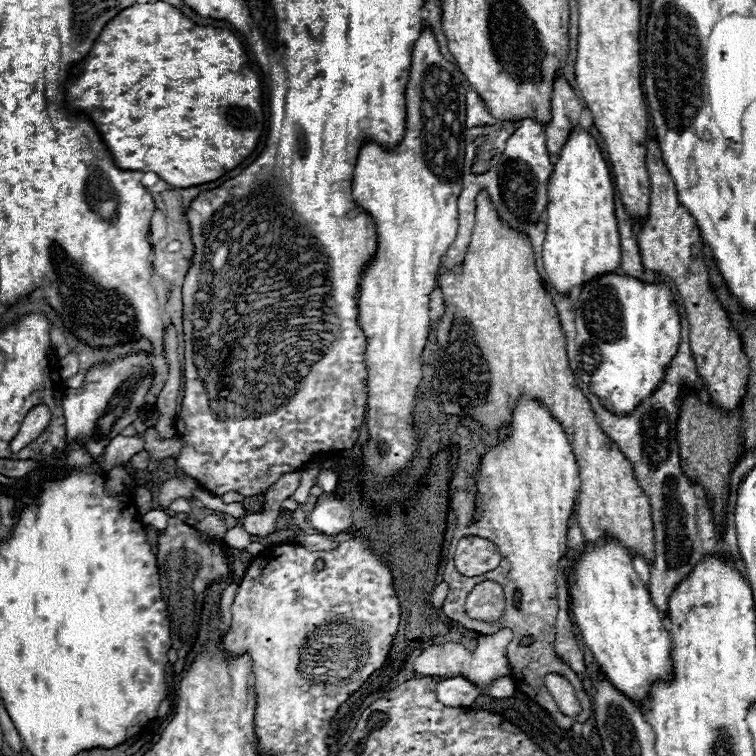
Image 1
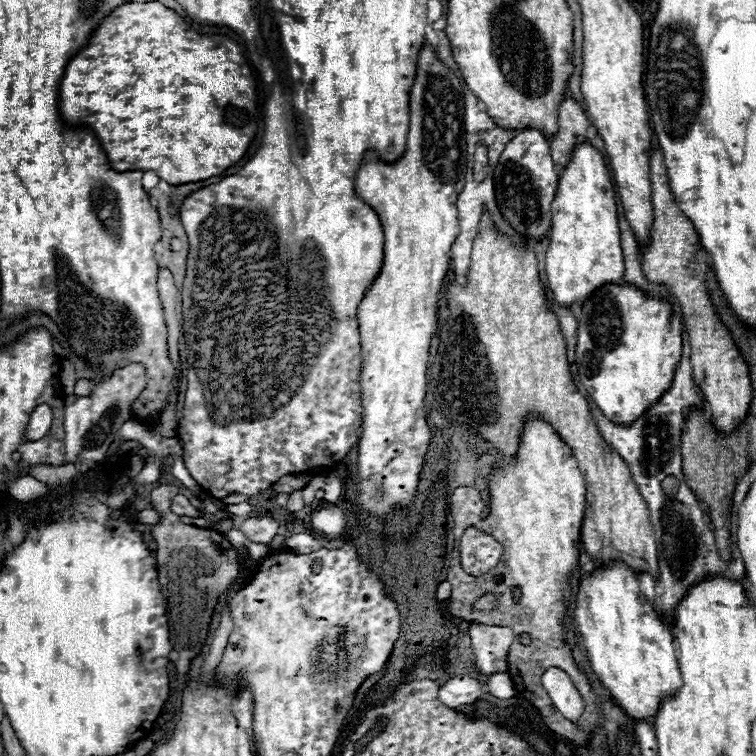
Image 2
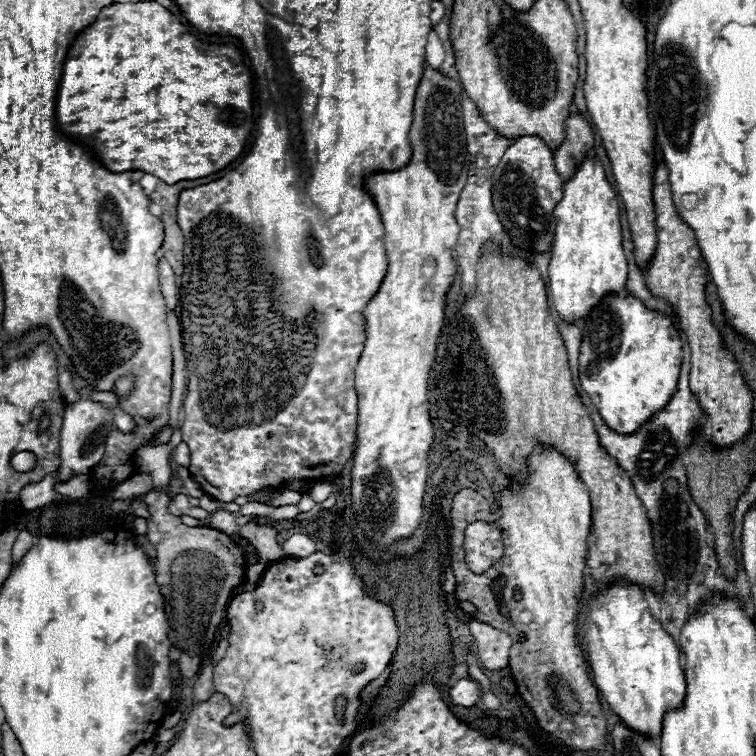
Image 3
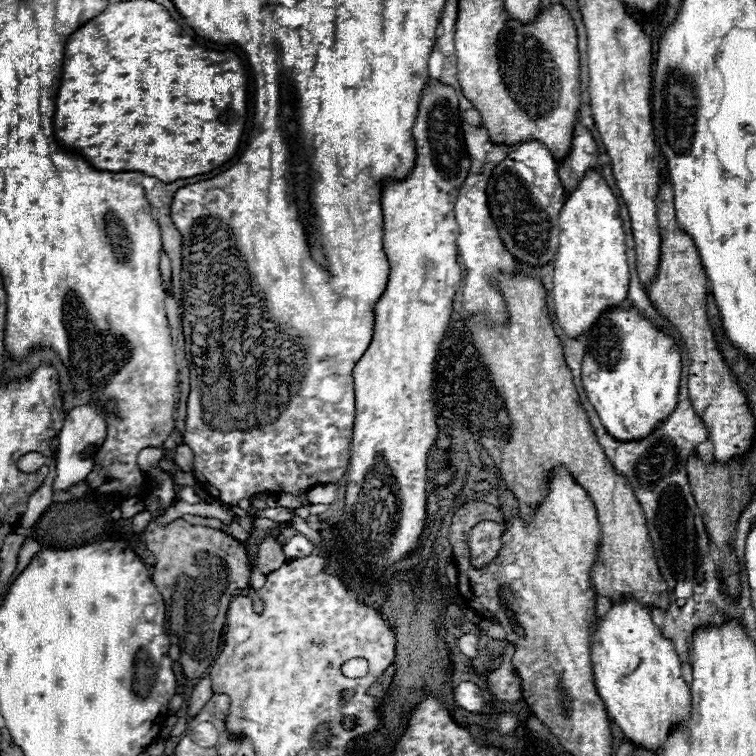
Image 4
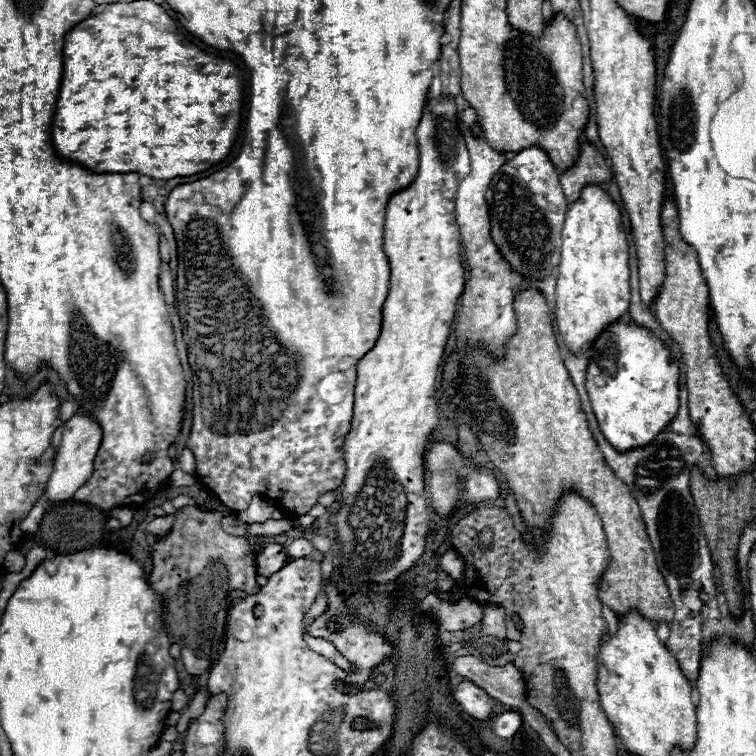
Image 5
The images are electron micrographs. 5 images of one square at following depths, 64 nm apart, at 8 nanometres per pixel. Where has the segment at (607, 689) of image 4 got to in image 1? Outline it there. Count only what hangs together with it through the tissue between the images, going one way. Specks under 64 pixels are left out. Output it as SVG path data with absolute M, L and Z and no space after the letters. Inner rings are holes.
M612 540L606 544L598 542L570 568L568 584L574 624L580 630L584 646L592 652L592 658L610 684L642 708L646 698L652 696L654 682L668 682L674 678L674 666L670 656L670 634L658 608L652 604L650 594L642 588L642 582L632 568L632 558Z

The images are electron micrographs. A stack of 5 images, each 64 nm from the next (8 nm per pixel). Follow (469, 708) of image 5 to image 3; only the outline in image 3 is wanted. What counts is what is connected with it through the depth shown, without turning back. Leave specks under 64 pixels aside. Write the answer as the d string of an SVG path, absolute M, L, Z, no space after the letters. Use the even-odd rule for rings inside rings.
M460 680L456 686L450 688L450 700L452 704L456 706L464 706L464 708L470 708L470 706L476 706L478 700L480 700L480 688L474 680Z

